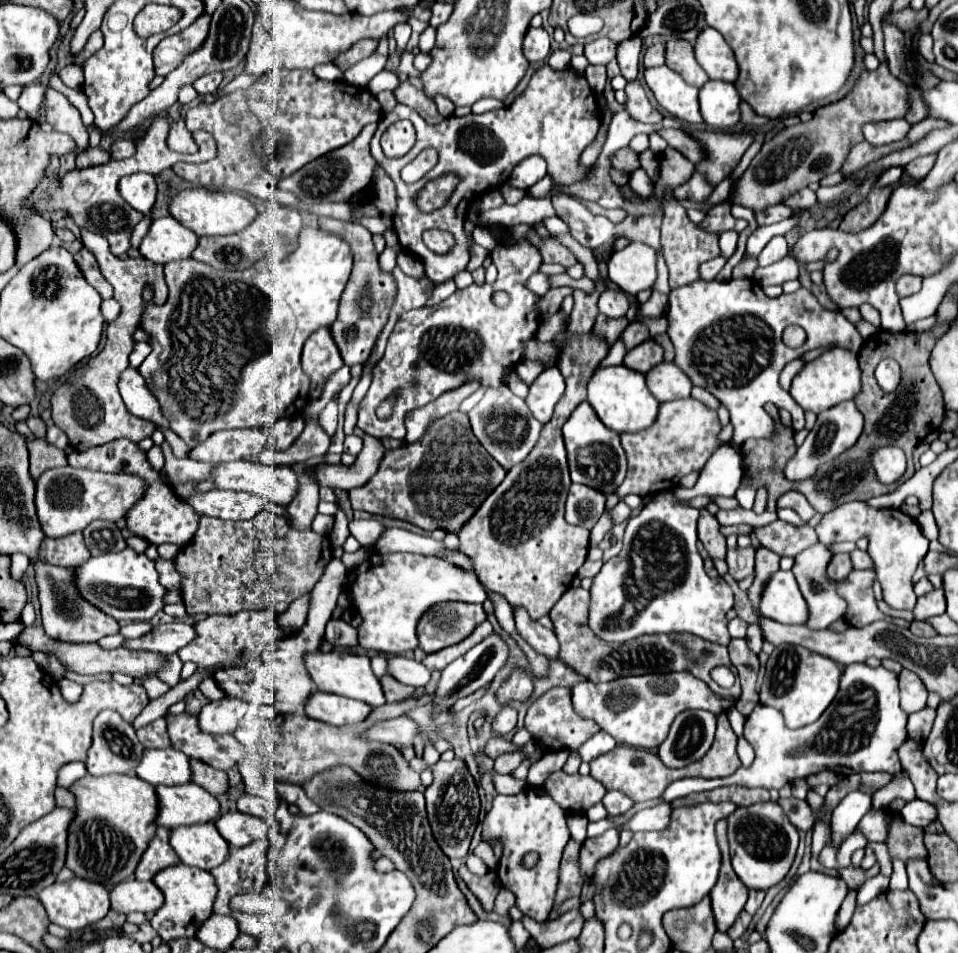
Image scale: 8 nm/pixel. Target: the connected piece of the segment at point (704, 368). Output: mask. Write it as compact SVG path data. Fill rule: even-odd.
M730 278L726 282L696 280L672 290L668 322L676 366L688 374L694 386L706 388L726 406L734 428L732 442L736 444L748 438L768 440L772 436L774 420L764 410L766 402L786 408L792 414L792 428L796 432L804 428L804 410L778 384L778 376L790 360L824 346L860 352L864 344L856 326L840 312L822 308L810 290L800 286L792 294L770 298L754 278ZM790 324L798 324L806 330L806 342L800 348L788 348L782 342L782 332Z

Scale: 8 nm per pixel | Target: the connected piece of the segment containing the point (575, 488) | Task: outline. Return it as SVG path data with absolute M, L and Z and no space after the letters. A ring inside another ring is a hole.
M572 484L566 500L566 522L592 528L604 512L604 494L590 486Z

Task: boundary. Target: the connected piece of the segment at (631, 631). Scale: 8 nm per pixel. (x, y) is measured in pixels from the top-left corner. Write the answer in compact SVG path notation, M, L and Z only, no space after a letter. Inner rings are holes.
M662 492L644 506L644 510L638 516L632 516L624 534L624 546L622 552L608 560L592 584L592 600L590 600L590 616L588 624L596 632L598 638L606 642L626 642L642 634L682 634L690 632L704 640L728 646L730 634L728 634L728 620L726 612L734 606L734 594L732 588L726 584L724 578L710 578L704 572L702 556L696 550L696 522L698 512L688 506L680 506L678 500L672 496L672 492ZM626 590L630 596L630 608L628 608L628 626L626 626Z

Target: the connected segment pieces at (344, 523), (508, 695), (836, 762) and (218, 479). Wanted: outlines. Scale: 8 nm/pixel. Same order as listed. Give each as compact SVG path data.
M340 500L336 502L338 504L338 512L336 512L336 522L334 522L334 530L330 532L330 544L332 544L332 548L338 548L338 546L342 546L344 544L344 540L350 536L350 532L348 532L348 516L346 516L346 512L344 512L344 508L342 508L342 504L340 504Z
M522 668L514 670L504 682L502 686L496 690L496 700L506 706L508 702L516 700L516 702L526 702L534 692L534 684L532 684L532 676L528 672L524 672Z
M850 664L844 668L842 678L840 678L840 690L828 706L828 710L814 722L798 730L790 730L784 724L782 714L776 708L758 704L752 714L746 718L744 724L744 738L754 746L756 758L752 766L748 768L738 768L734 774L718 780L706 780L706 778L682 778L672 782L662 798L664 802L672 802L674 798L688 796L692 792L706 792L718 786L748 786L748 788L776 788L780 790L784 784L794 782L796 778L806 778L810 774L822 772L822 770L848 770L848 772L890 772L898 774L902 770L900 760L898 760L898 748L906 740L906 722L908 716L900 708L900 696L898 696L898 674L886 670L884 666L880 668L870 668L866 664Z
M226 462L216 466L212 480L216 488L254 492L284 508L296 498L298 490L298 478L290 466Z

